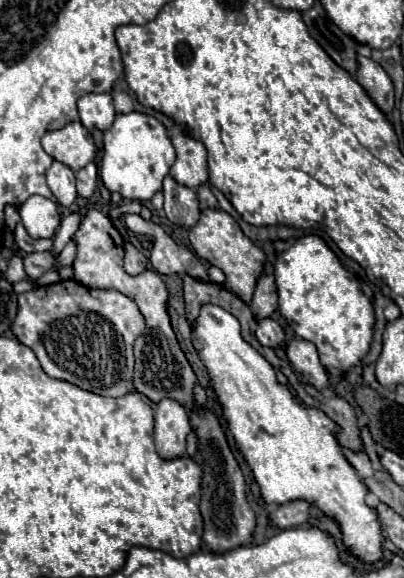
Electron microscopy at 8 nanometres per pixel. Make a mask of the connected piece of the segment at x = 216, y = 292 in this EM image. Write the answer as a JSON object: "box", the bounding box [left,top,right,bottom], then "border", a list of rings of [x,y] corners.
{"box":[183,276,279,366],"border":[[[185,276],[183,278],[183,298],[185,298],[185,312],[187,312],[189,324],[195,324],[195,320],[199,316],[199,308],[203,304],[217,304],[239,320],[241,336],[247,340],[247,344],[251,344],[259,354],[263,354],[271,366],[277,366],[279,358],[277,358],[275,350],[261,346],[255,338],[257,320],[255,320],[251,308],[243,300],[239,300],[239,296],[235,296],[231,290],[227,290],[225,286],[215,284],[215,282],[201,282],[191,276]]]}

